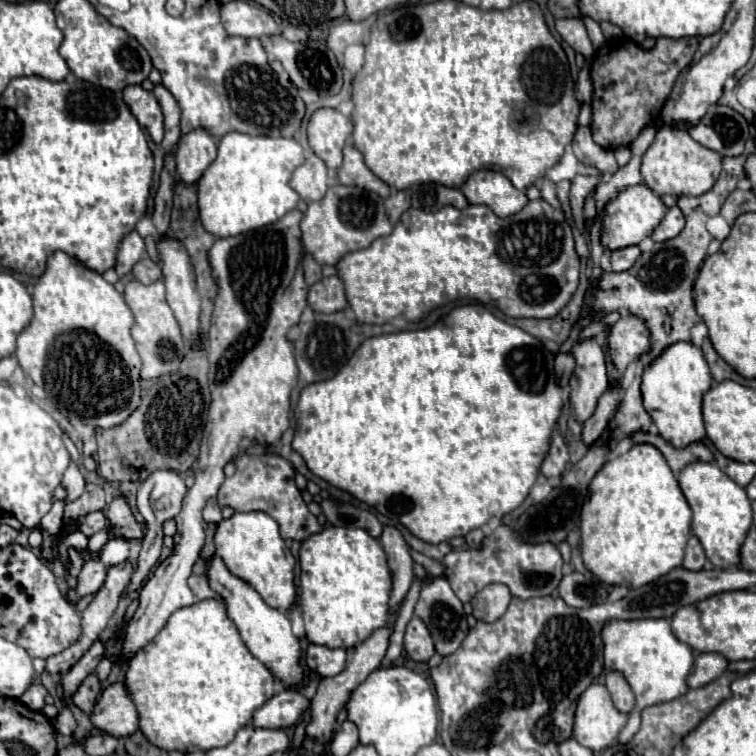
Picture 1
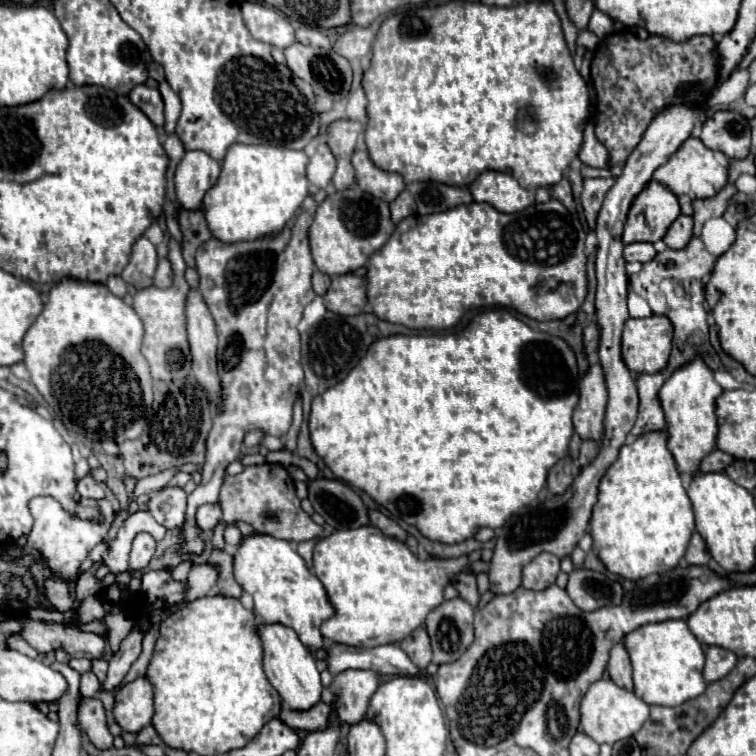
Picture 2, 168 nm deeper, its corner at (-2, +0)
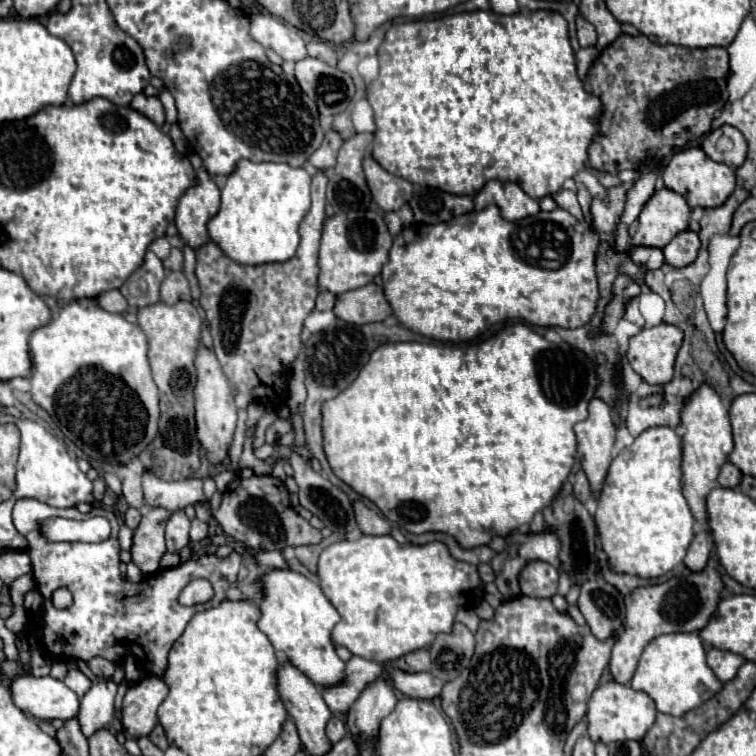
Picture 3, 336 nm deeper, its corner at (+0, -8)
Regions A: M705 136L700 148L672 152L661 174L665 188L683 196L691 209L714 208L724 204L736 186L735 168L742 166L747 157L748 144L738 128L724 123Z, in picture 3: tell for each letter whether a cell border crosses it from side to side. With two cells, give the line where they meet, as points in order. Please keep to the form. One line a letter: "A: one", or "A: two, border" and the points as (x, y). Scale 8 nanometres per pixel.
A: two, border (701, 147), (715, 161), (722, 161), (734, 168)

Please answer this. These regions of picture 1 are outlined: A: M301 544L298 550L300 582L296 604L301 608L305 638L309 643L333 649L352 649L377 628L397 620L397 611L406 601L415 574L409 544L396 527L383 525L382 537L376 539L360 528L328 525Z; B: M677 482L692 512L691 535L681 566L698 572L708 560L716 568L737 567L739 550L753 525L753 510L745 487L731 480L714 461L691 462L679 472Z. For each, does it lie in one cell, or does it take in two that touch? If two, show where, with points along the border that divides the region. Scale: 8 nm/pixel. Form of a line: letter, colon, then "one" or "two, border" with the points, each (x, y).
A: two, border (379, 539), (378, 541), (383, 548), (391, 576), (388, 608), (396, 614)
B: two, border (691, 535), (699, 541), (707, 559)

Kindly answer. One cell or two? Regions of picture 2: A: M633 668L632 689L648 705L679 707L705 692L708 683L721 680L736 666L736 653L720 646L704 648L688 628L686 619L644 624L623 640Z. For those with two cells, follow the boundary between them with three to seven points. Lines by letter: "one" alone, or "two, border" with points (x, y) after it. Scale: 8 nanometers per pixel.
A: two, border (705, 648), (702, 674), (703, 679), (707, 683)

